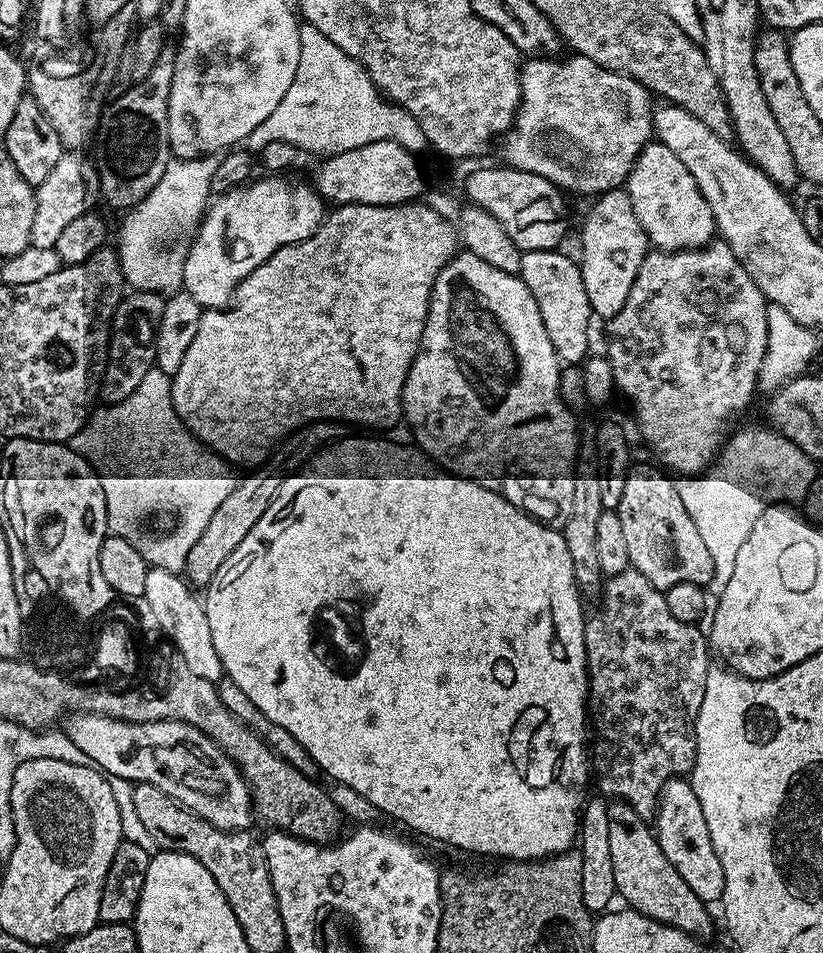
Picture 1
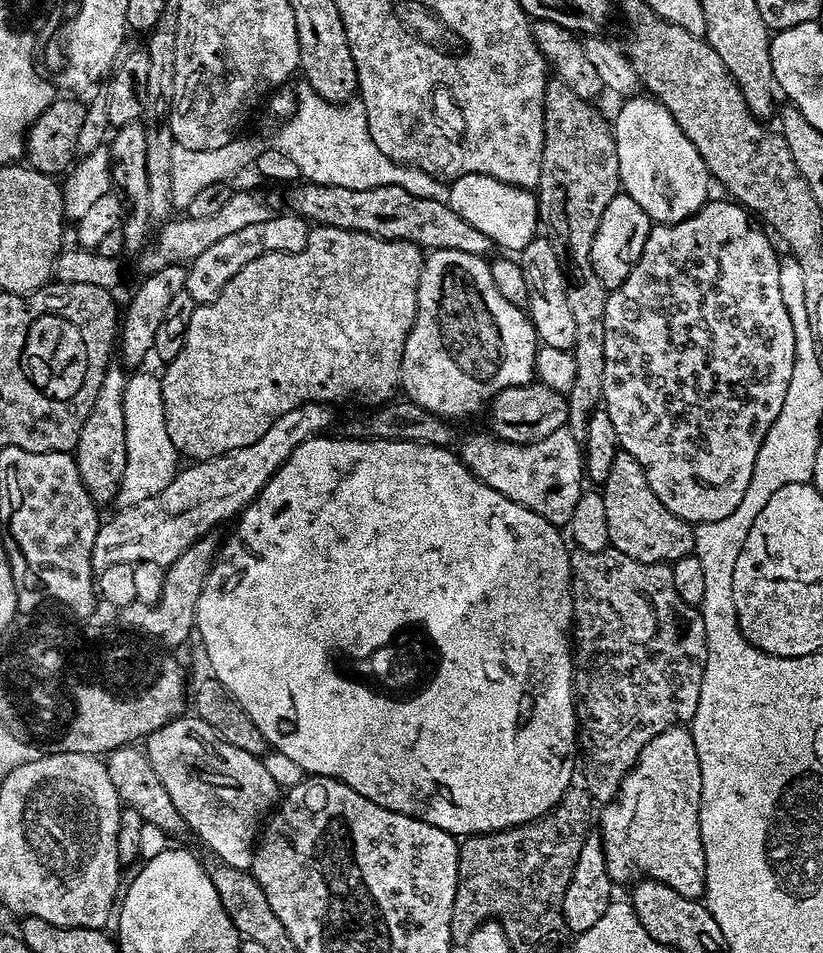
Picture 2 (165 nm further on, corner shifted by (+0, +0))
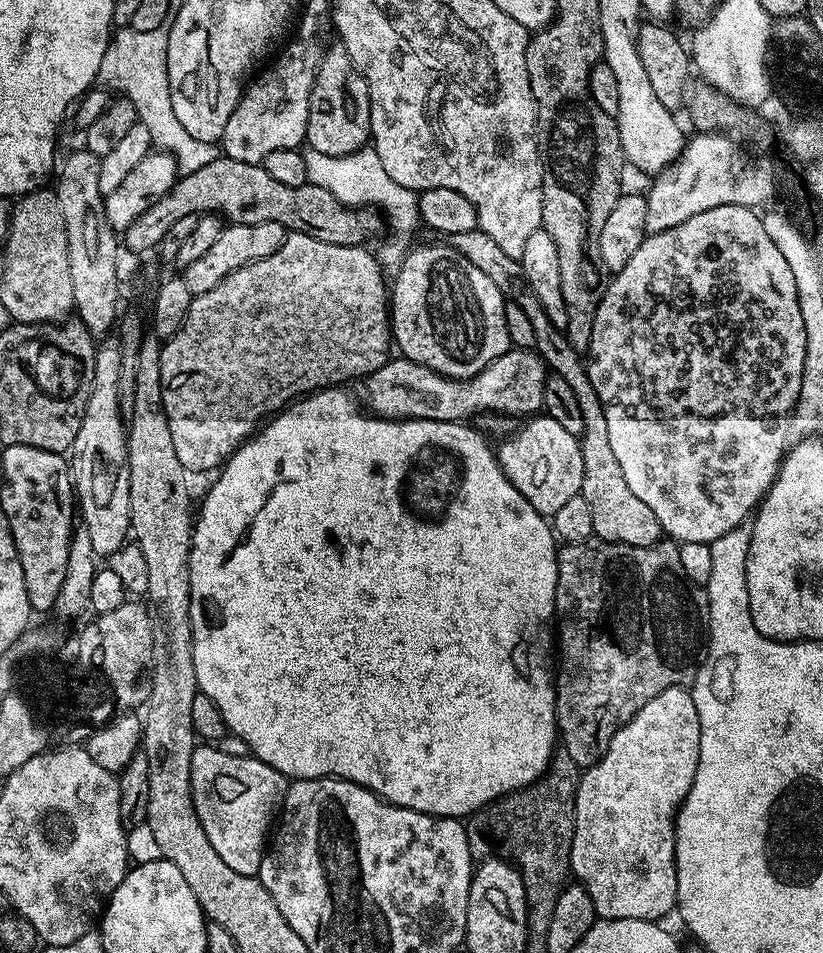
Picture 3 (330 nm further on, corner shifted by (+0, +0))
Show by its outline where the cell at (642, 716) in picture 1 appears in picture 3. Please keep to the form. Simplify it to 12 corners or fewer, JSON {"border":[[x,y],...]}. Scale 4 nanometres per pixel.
{"border":[[671,539],[556,554],[556,727],[600,761],[691,685],[708,593]]}

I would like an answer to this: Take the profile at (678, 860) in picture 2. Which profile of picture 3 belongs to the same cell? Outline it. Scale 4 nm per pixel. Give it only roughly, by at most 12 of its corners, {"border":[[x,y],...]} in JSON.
{"border":[[667,688],[576,785],[571,871],[599,919],[677,907],[700,723]]}

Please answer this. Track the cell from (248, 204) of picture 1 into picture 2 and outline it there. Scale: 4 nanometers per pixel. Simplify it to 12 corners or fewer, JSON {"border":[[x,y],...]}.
{"border":[[276,214],[202,250],[184,291],[214,302],[246,262],[301,252],[309,221]]}

